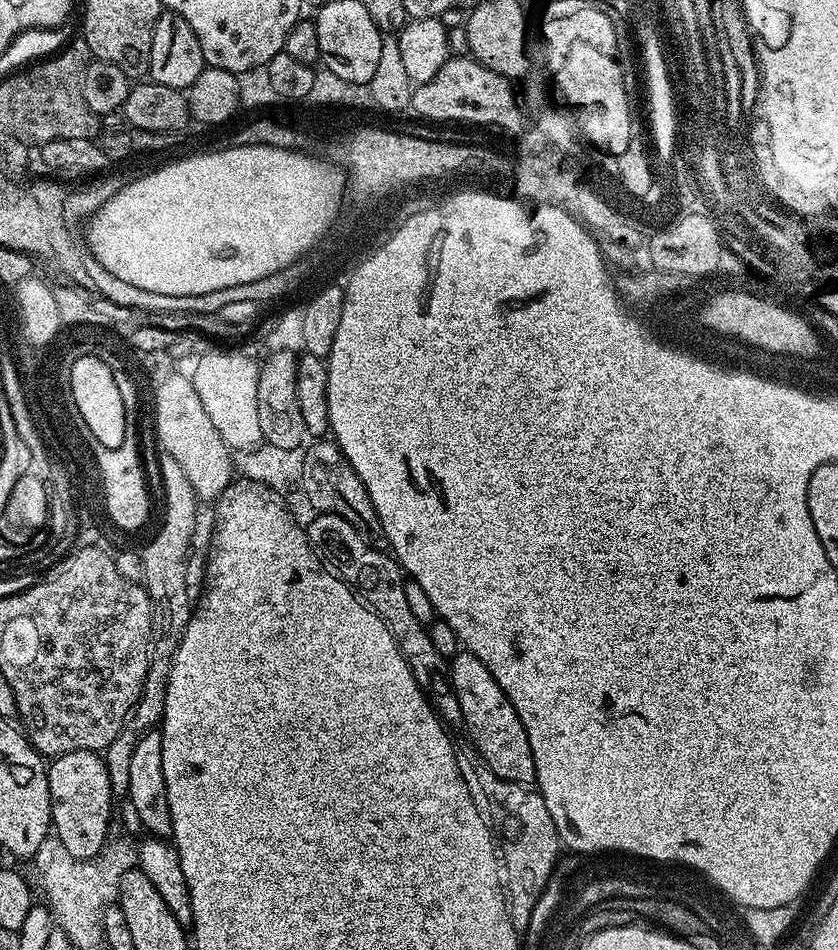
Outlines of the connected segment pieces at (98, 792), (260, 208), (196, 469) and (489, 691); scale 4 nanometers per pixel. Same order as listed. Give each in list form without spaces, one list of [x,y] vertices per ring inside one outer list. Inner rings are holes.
[[[74,750],[55,757],[47,769],[54,834],[74,858],[95,861],[110,836],[108,823],[114,820],[114,793],[103,755],[90,750]]]
[[[246,145],[244,147],[224,146],[217,152],[200,152],[197,156],[188,156],[185,160],[176,160],[173,164],[168,164],[165,168],[160,168],[157,172],[148,172],[145,176],[138,175],[132,178],[126,187],[118,191],[109,201],[105,202],[100,209],[94,212],[92,221],[88,224],[88,248],[91,259],[97,260],[102,267],[110,270],[110,274],[114,274],[116,278],[122,278],[122,282],[130,282],[130,286],[142,286],[142,290],[154,290],[154,294],[182,294],[189,296],[190,294],[210,294],[210,290],[226,290],[230,286],[242,286],[246,282],[258,282],[267,276],[273,276],[274,273],[282,271],[284,267],[290,266],[301,256],[307,256],[313,251],[312,247],[319,242],[320,239],[329,235],[332,224],[337,221],[340,203],[343,200],[343,190],[346,183],[346,176],[343,171],[340,172],[336,168],[331,168],[324,160],[319,160],[316,156],[307,156],[307,151],[294,149],[278,149],[270,145]]]
[[[187,375],[177,379],[168,380],[159,394],[160,436],[173,458],[186,470],[186,478],[190,478],[190,486],[194,486],[197,497],[201,501],[215,501],[224,491],[218,490],[218,484],[231,484],[234,479],[232,473],[233,453],[224,444],[210,422],[206,409],[202,406],[202,399],[192,385]]]
[[[459,651],[450,660],[450,683],[455,707],[460,707],[460,716],[464,719],[464,728],[468,731],[471,747],[485,766],[500,780],[525,786],[536,783],[534,754],[530,750],[530,738],[522,718],[514,710],[510,698],[494,682],[494,674],[474,658],[474,654]]]

